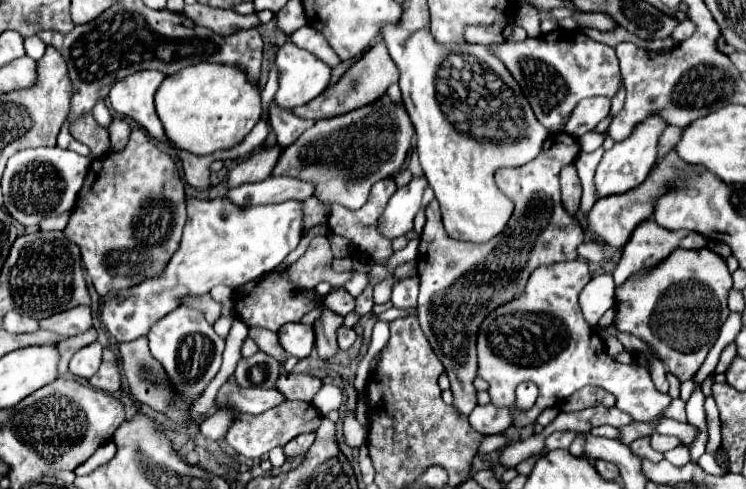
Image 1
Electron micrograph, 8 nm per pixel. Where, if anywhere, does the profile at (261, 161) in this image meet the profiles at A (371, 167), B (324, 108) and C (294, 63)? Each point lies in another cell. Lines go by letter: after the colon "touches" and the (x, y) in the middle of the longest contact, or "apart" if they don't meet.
A: touches (276, 161)
B: apart
C: apart

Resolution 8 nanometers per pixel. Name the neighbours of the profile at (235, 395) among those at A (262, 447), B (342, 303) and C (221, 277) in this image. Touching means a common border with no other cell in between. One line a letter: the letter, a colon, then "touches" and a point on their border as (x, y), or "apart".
A: touches (262, 412)
B: apart
C: apart

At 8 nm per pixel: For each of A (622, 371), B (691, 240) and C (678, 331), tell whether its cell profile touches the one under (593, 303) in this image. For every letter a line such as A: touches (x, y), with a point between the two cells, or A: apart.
A: touches (580, 306)
B: touches (613, 278)
C: touches (614, 296)

